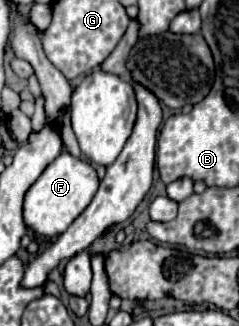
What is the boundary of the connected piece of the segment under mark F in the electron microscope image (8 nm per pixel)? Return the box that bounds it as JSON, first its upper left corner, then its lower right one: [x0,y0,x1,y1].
[23,152,99,238]

